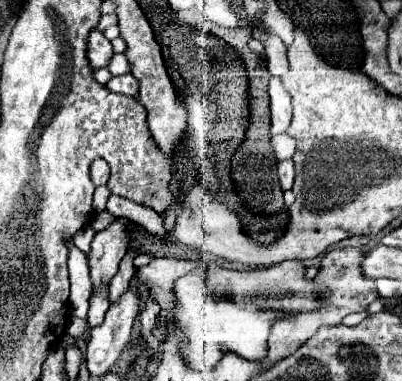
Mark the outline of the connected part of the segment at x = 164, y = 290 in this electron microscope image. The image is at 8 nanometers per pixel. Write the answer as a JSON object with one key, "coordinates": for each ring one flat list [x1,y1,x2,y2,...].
{"coordinates":[[152,259,146,267,136,271,136,279,150,291,154,301,158,301,162,311,174,311,178,307,178,299,174,293,174,283,182,275,188,275,202,261,186,261,186,259]]}

